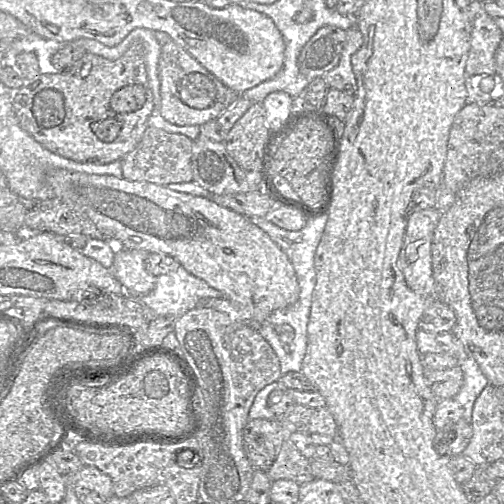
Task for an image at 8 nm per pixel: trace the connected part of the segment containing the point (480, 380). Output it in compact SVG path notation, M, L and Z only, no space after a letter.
M471 357L458 360L463 371L464 381L454 399L463 407L463 419L470 424L474 402L488 385L488 380L481 372L477 362Z

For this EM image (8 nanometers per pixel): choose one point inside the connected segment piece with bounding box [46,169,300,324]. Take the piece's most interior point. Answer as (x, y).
(224, 248)

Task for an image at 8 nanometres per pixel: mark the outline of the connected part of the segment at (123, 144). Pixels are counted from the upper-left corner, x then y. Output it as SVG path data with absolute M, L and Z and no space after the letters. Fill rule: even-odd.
M132 44L117 60L87 52L71 67L53 74L40 73L12 93L21 128L52 153L77 162L108 164L123 159L138 145L154 110L142 44Z

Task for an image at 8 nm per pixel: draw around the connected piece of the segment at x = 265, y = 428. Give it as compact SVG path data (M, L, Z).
M249 419L242 431L243 448L245 454L255 470L265 471L271 467L276 460L281 446L288 439L286 426L283 419Z

